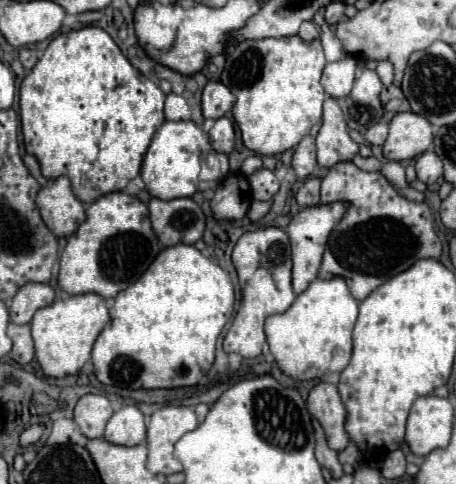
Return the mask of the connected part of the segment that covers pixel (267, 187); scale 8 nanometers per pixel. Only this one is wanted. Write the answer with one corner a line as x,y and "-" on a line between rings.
264,168
248,176
248,182
252,188
252,198
256,200
272,200
272,196
280,188
280,182
276,180
274,172

